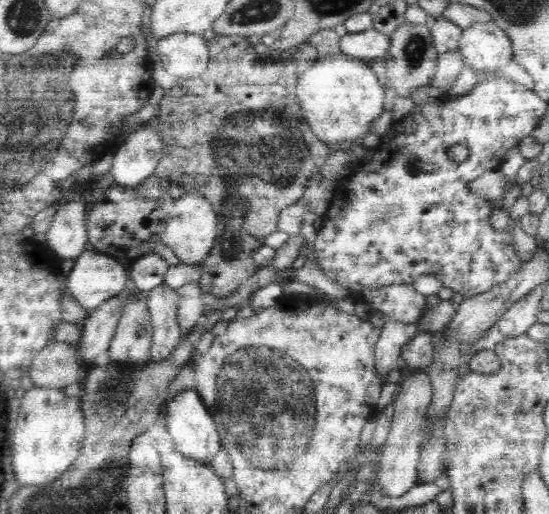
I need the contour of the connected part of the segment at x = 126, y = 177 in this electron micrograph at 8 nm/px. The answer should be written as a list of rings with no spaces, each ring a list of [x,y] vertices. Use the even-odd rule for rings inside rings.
[[[144,123],[138,131],[129,135],[114,155],[109,171],[114,186],[125,190],[138,189],[152,177],[163,157],[163,139]]]

